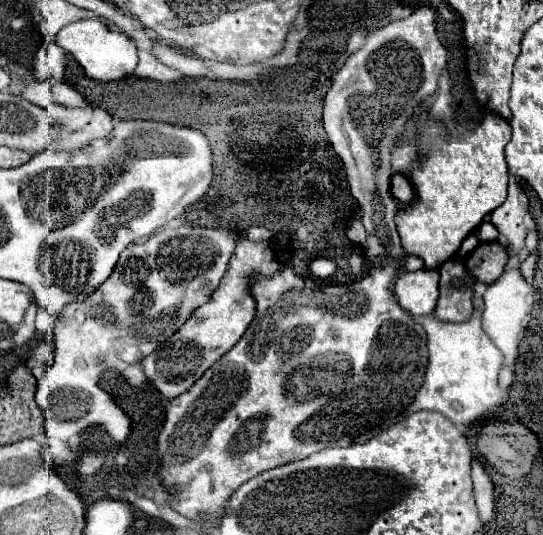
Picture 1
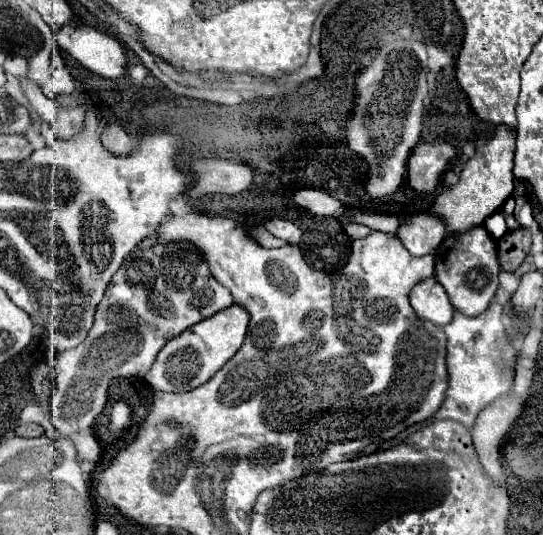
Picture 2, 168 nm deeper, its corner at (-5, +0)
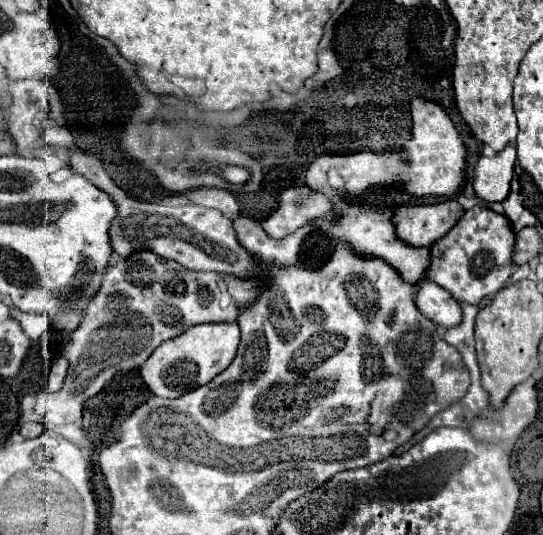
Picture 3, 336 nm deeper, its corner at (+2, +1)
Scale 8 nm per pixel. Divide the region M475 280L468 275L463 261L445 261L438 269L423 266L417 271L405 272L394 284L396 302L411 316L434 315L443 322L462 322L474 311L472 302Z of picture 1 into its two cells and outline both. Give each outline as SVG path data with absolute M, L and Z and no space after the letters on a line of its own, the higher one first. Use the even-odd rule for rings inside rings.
M445 261L438 270L440 297L432 315L443 322L467 321L474 311L475 280L468 275L463 261Z
M423 266L417 271L405 272L394 284L396 302L411 316L431 315L440 297L438 269Z

